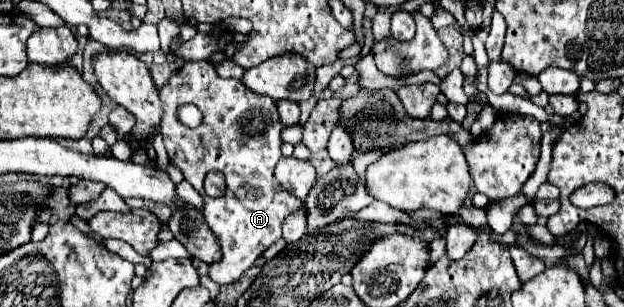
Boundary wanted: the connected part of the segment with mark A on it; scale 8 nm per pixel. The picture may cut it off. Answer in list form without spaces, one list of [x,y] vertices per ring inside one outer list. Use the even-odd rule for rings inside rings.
[[[198,60],[198,62],[186,62],[162,88],[160,88],[160,102],[164,108],[164,116],[162,116],[162,136],[164,136],[164,144],[170,156],[170,162],[174,166],[178,166],[184,174],[184,178],[196,188],[196,192],[204,198],[204,218],[206,224],[210,226],[210,230],[216,234],[218,244],[222,248],[222,258],[218,262],[212,262],[208,266],[208,276],[218,282],[218,284],[230,284],[236,282],[236,278],[240,278],[254,262],[258,256],[262,256],[262,252],[266,248],[270,248],[276,240],[282,238],[282,224],[284,220],[302,206],[302,200],[296,198],[294,194],[290,194],[288,190],[284,190],[284,186],[280,186],[280,182],[276,182],[274,178],[274,168],[278,164],[278,160],[282,158],[280,146],[282,146],[282,122],[278,118],[278,110],[276,110],[276,102],[268,96],[262,94],[252,94],[252,90],[248,90],[240,80],[224,80],[216,74],[214,66],[208,60]],[[180,104],[196,104],[200,108],[200,112],[204,114],[204,120],[198,128],[190,130],[186,126],[182,126],[176,118],[176,106]],[[210,170],[218,170],[224,174],[226,180],[226,192],[220,198],[210,198],[204,188],[204,176]]]

